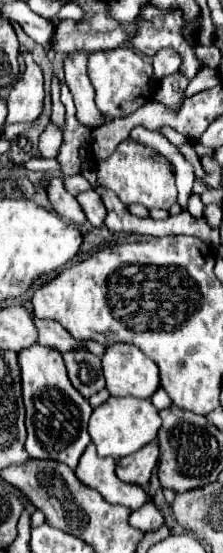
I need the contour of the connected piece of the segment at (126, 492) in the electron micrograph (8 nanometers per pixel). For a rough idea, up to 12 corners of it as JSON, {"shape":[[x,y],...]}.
{"shape":[[90,444],[76,476],[110,504],[138,510],[148,500],[140,486],[116,476],[116,460]]}

